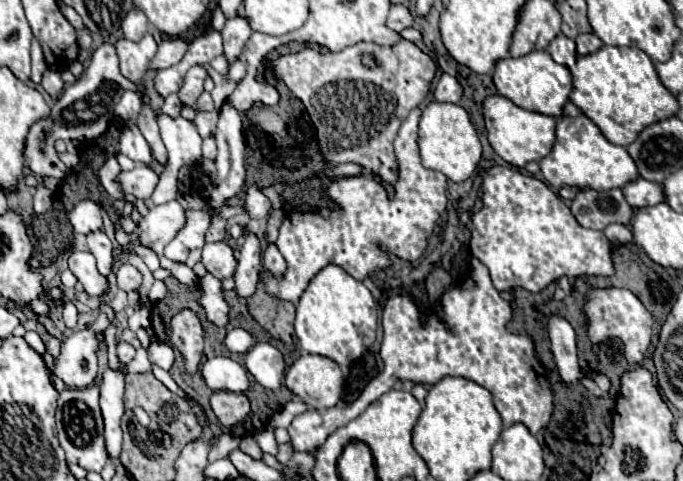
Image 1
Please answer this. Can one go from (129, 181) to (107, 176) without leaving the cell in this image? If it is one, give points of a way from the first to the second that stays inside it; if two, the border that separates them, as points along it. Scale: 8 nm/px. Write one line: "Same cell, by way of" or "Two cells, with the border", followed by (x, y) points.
Two cells, with the border (121, 171), (117, 175), (115, 183), (119, 185), (124, 195)

